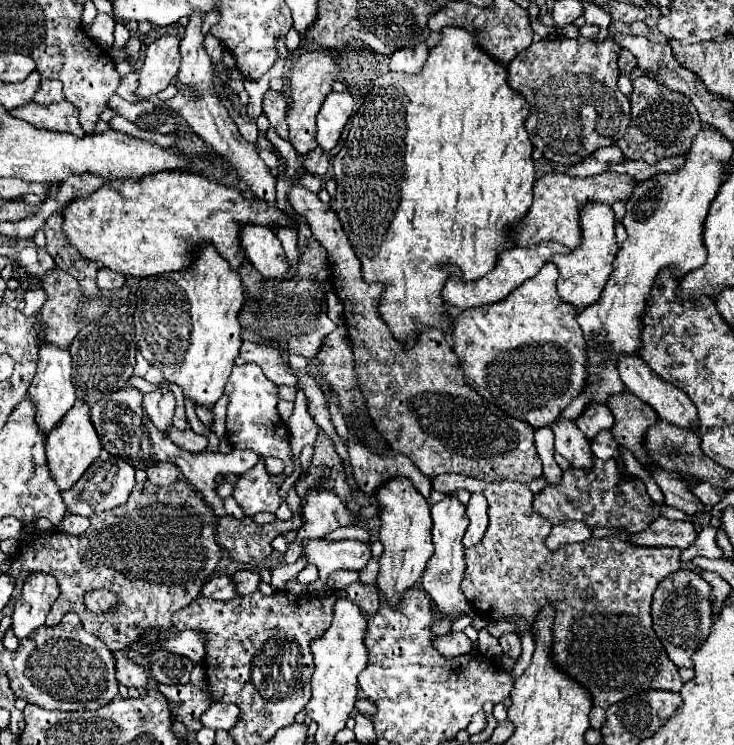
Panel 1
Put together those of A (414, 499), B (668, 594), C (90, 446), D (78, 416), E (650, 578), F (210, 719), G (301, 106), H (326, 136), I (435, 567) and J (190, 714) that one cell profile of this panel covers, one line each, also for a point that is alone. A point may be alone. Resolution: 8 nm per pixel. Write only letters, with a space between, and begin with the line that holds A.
A
B
C D
E
F
G
H
I
J

